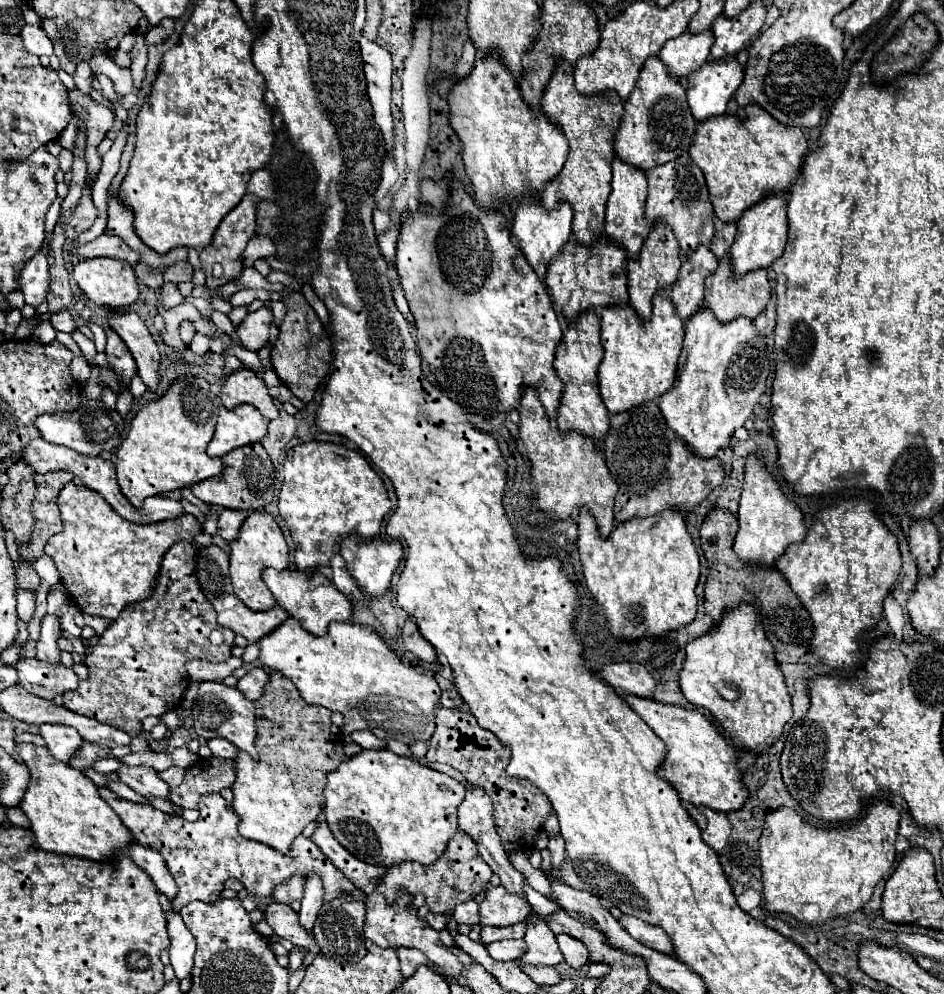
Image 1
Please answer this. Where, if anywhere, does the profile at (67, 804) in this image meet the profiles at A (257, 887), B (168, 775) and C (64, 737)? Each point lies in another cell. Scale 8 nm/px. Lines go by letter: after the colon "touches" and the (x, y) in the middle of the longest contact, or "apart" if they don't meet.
A: touches (115, 813)
B: apart
C: touches (55, 757)

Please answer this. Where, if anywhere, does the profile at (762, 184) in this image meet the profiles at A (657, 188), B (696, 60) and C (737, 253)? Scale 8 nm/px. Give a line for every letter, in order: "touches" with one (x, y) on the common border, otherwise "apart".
A: touches (704, 180)
B: apart
C: touches (759, 201)

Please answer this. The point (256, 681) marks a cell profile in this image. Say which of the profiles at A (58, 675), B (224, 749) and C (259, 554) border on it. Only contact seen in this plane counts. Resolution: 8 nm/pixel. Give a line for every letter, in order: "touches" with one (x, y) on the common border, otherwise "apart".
A: apart
B: apart
C: apart

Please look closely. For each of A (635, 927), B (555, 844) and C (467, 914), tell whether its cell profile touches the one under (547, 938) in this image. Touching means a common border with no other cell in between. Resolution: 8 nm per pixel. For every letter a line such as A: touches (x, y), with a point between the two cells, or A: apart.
A: apart
B: apart
C: apart

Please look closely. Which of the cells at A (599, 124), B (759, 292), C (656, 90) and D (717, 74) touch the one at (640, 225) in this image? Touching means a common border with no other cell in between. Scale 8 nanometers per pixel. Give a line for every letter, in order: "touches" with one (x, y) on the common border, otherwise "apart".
A: touches (608, 195)
B: apart
C: touches (630, 163)
D: apart

